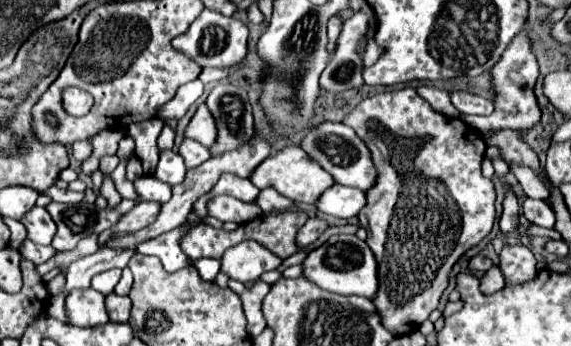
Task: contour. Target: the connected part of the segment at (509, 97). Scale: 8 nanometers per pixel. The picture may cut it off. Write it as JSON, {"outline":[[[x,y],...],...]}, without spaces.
{"outline":[[[527,29],[523,33],[519,33],[511,45],[507,47],[507,51],[503,53],[501,61],[493,67],[491,71],[491,79],[493,79],[493,91],[495,91],[495,111],[491,117],[483,117],[483,119],[473,119],[471,115],[459,115],[459,119],[463,119],[463,123],[467,123],[469,127],[475,129],[531,129],[533,125],[537,125],[541,121],[541,109],[537,107],[537,99],[533,95],[533,87],[535,81],[539,77],[539,65],[535,55],[531,53],[531,45],[527,39]]]}

